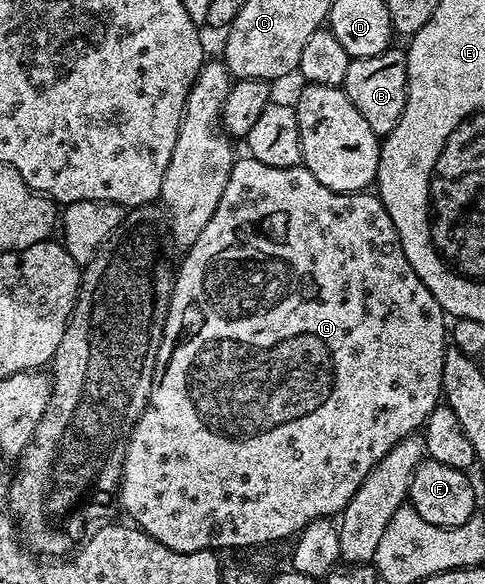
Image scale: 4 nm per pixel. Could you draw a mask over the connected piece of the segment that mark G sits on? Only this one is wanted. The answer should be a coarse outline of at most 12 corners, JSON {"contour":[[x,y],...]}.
{"contour":[[236,158],[118,506],[174,551],[338,516],[440,402],[375,193]]}

